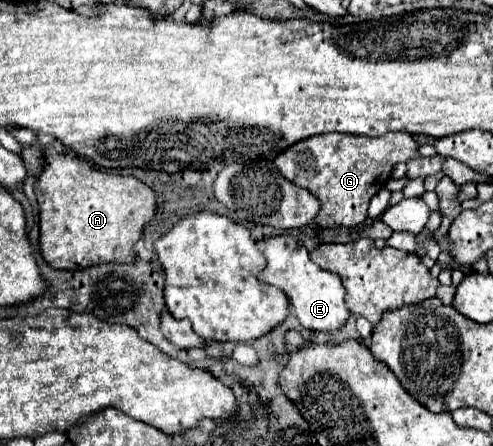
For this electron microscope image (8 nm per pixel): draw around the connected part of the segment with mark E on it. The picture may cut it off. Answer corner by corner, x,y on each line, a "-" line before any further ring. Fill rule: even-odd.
290,236
268,238
268,240
264,240
264,256
266,256
268,264
264,268
264,274
260,274
260,280
282,290
288,296
292,310
304,328
308,328
312,332
336,332
346,324
350,310
344,300
346,290
344,290
340,278
336,278
336,274
326,272
320,266
316,266
308,258
308,250
302,244
298,244

